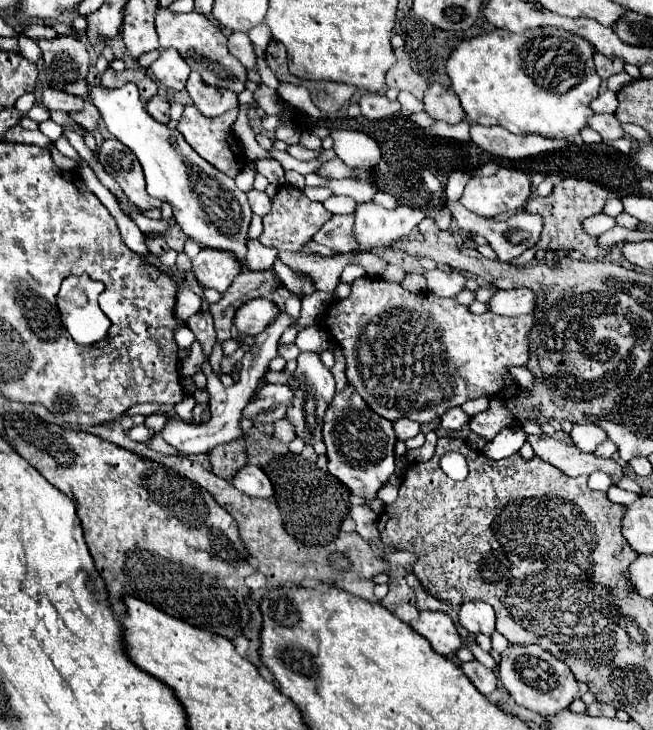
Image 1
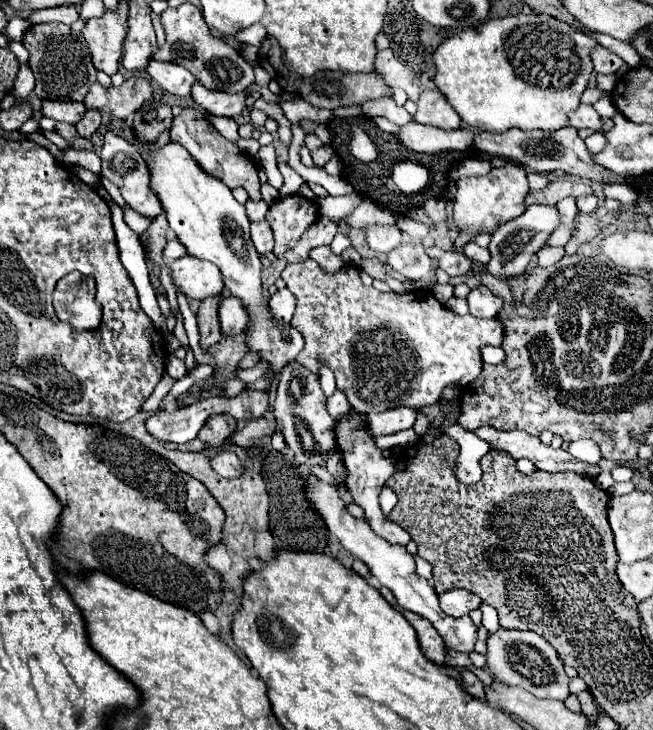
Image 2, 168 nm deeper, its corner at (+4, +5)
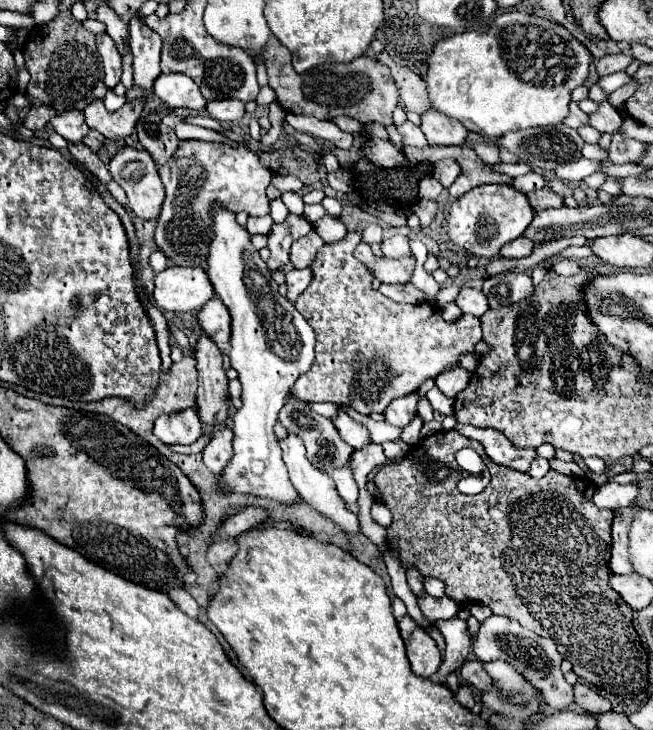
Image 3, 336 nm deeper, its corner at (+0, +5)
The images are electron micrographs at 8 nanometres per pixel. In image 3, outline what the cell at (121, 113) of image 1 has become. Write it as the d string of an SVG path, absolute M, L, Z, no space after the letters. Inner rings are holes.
M215 208L213 212L215 220L215 238L209 246L209 264L207 264L207 276L215 288L215 294L221 298L221 302L229 308L231 314L231 368L237 370L239 382L243 386L241 400L243 406L233 416L233 458L221 472L221 480L217 482L219 494L253 494L261 498L275 500L283 506L293 506L301 500L299 492L293 488L285 462L281 458L279 440L273 434L273 424L277 422L279 410L287 402L289 388L297 382L301 374L305 374L313 364L313 348L315 348L315 332L313 328L303 320L303 316L295 310L295 306L279 294L277 282L271 278L271 272L267 270L267 264L261 260L259 252L249 242L247 228L239 226L235 222L233 212L225 212L223 208Z

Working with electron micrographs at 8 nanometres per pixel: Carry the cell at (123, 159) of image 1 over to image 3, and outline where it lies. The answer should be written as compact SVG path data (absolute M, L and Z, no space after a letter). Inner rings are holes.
M123 146L111 158L109 172L111 172L113 180L125 190L127 206L129 206L129 210L133 210L133 214L137 218L155 220L159 216L161 204L163 204L163 198L165 198L165 190L163 190L163 184L161 184L161 178L157 174L157 166L155 166L153 158L145 150L135 150L133 146Z

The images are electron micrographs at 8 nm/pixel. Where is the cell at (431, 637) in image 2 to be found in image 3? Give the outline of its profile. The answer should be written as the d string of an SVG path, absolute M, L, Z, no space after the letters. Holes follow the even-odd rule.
M403 616L397 622L397 626L399 626L399 634L405 642L411 670L421 678L431 678L433 672L437 672L437 668L441 664L441 654L439 654L435 640L431 636L427 636L415 624L415 620L409 616Z

